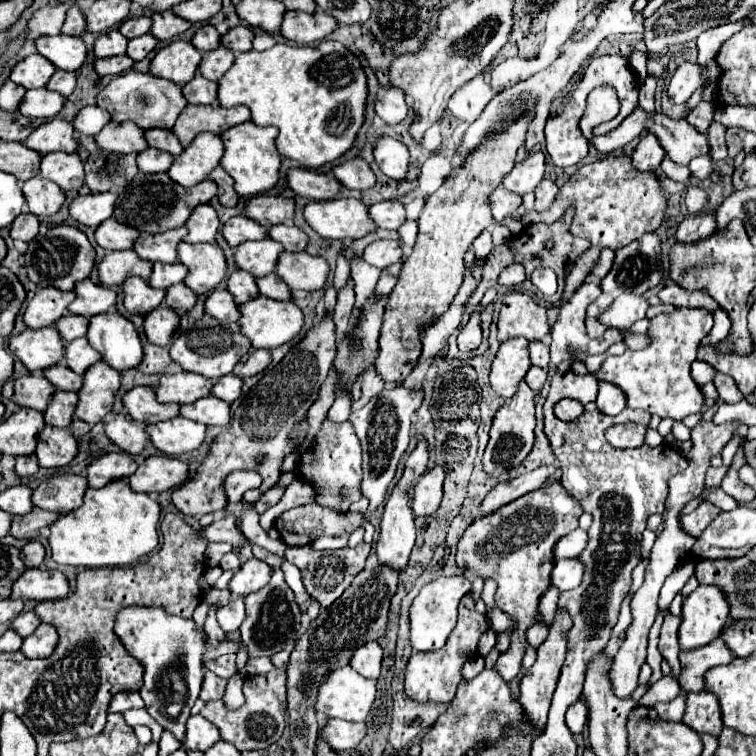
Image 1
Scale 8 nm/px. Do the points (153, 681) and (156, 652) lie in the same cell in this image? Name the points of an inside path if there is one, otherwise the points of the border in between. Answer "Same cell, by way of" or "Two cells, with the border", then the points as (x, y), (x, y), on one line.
Same cell, by way of (152, 666)

